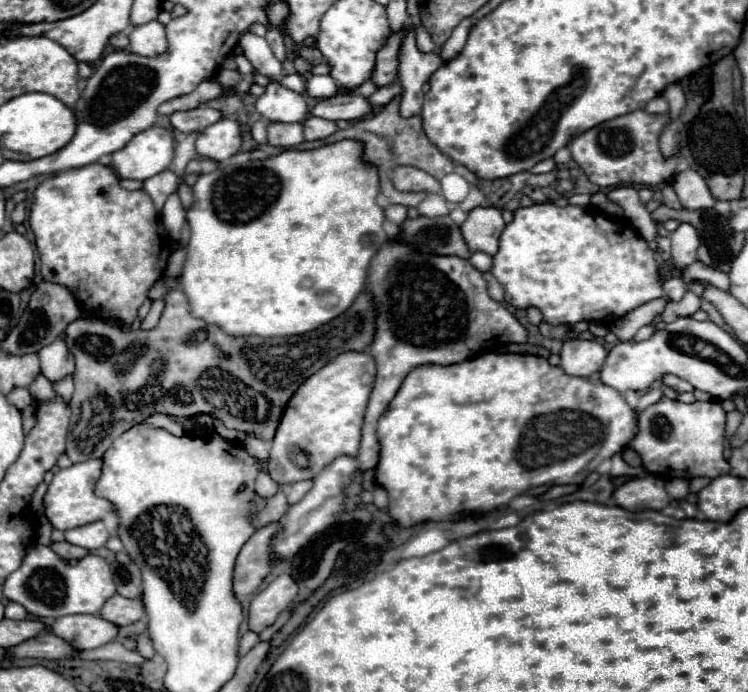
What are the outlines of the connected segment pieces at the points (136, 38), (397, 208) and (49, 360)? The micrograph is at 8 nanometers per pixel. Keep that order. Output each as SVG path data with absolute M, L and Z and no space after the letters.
M149 21L145 25L137 25L131 29L131 47L129 51L143 57L161 55L167 49L165 27L159 21Z
M389 205L385 209L385 217L397 225L401 225L405 219L407 219L407 207L403 205Z
M63 337L55 339L51 345L43 347L39 351L39 359L41 359L41 373L51 381L63 381L73 373L73 357L69 355Z

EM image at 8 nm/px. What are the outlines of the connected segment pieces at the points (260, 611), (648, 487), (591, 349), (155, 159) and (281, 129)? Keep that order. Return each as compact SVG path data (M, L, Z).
M279 575L265 589L261 589L249 605L249 631L261 633L273 625L277 617L295 601L297 583L289 575Z
M647 475L643 479L629 479L613 491L613 503L629 511L655 509L661 511L671 503L663 479Z
M569 339L561 349L561 369L573 377L591 377L603 367L607 351L599 341Z
M149 127L137 133L123 149L109 159L121 179L145 181L169 167L173 159L173 133L163 127Z
M269 123L269 145L275 147L295 147L303 143L303 125L301 123Z

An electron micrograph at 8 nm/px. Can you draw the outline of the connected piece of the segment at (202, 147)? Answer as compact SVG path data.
M219 119L217 123L205 127L197 141L195 149L201 157L209 157L215 161L229 159L241 147L241 131L239 123L233 119Z

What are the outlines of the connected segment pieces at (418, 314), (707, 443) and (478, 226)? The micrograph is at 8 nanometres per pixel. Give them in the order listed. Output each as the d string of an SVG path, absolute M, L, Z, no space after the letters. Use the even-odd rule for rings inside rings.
M401 231L387 239L371 261L365 291L373 297L377 311L375 339L371 341L371 347L367 347L377 363L377 379L365 411L361 447L357 453L361 473L377 465L377 419L385 413L389 401L401 387L401 381L413 367L423 363L459 363L503 343L527 341L527 329L509 313L507 305L491 299L481 271L467 259L415 251L401 239Z
M663 397L661 401L649 405L637 417L637 435L631 447L639 453L643 467L649 473L663 475L663 479L691 479L709 477L715 479L731 471L725 459L725 417L719 401L695 401L681 403Z
M475 207L469 211L465 223L461 225L463 239L469 251L483 251L489 255L497 253L497 241L505 227L501 211L495 207Z

